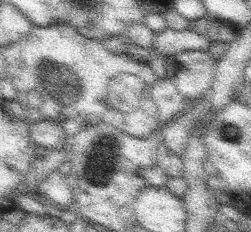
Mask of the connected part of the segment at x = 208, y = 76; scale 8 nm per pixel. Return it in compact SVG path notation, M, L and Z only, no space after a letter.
M188 50L166 58L166 78L172 80L188 102L210 92L216 76L216 62L208 50Z

